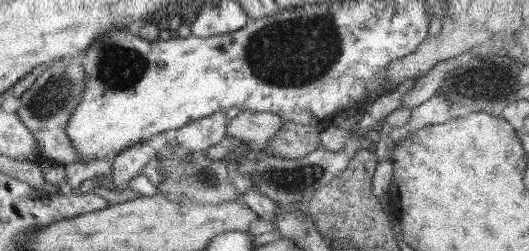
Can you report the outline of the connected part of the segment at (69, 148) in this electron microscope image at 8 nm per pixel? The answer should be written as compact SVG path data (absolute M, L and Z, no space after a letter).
M58 63L54 67L45 65L36 73L36 79L27 91L19 98L21 107L17 115L24 123L24 127L30 131L38 145L39 153L36 159L38 164L50 161L56 165L65 166L68 163L80 163L69 136L66 135L66 127L72 116L72 111L80 103L85 88L85 71L81 63Z

